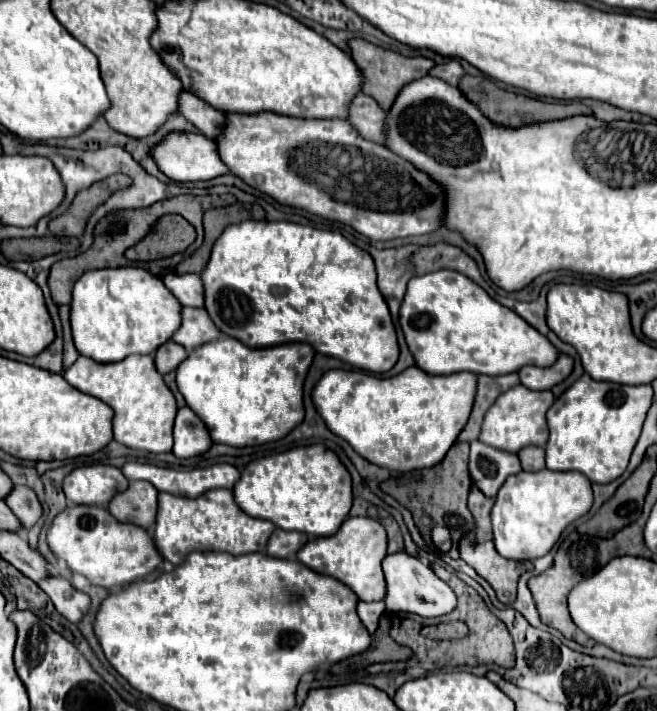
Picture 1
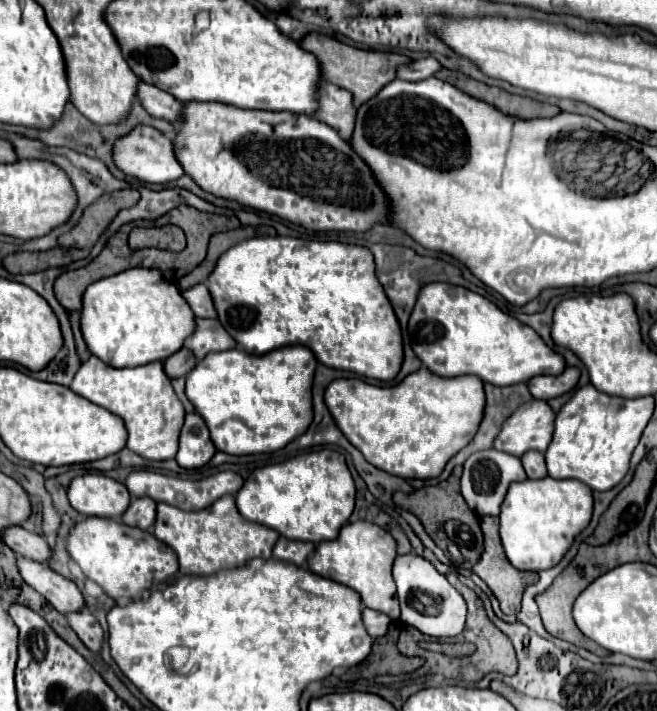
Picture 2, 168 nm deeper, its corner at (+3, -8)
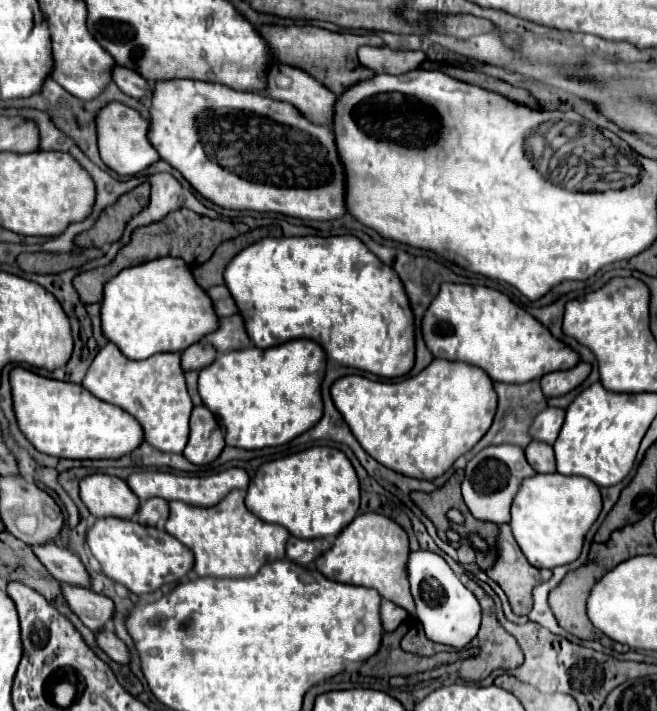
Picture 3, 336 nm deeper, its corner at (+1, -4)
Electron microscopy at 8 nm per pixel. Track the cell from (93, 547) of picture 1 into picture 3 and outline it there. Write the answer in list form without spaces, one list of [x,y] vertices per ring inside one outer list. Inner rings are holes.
[[[102,517],[86,533],[86,545],[96,561],[102,565],[102,573],[112,581],[124,585],[134,595],[144,595],[160,589],[164,583],[180,581],[194,565],[192,551],[176,541],[166,531],[140,525],[130,519]]]

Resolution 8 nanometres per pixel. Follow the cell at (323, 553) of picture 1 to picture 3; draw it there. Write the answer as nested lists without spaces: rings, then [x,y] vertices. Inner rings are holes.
[[[364,513],[364,515],[358,515],[336,537],[334,545],[324,555],[320,555],[320,559],[316,559],[316,569],[332,581],[372,587],[380,593],[382,599],[392,601],[398,607],[412,613],[414,599],[410,595],[406,569],[404,569],[408,561],[408,553],[410,553],[408,535],[398,523],[378,513]]]

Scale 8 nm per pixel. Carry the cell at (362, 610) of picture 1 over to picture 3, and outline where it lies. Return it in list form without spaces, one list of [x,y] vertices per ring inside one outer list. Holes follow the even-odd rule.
[[[382,601],[380,619],[382,619],[382,629],[384,631],[394,631],[406,617],[408,617],[408,611],[404,611],[402,607],[398,607],[390,601]]]

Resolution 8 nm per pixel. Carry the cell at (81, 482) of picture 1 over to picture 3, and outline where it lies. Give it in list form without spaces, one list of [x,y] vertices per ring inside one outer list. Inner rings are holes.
[[[104,473],[88,475],[80,481],[80,499],[94,517],[134,517],[138,497],[118,477]]]

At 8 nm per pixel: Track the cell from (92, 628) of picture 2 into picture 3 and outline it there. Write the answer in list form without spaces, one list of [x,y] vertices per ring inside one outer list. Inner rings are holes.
[[[102,627],[100,631],[96,631],[96,643],[116,663],[128,663],[128,649],[110,627]]]

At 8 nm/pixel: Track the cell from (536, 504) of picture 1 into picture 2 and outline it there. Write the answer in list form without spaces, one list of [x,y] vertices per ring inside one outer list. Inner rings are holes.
[[[552,479],[512,483],[502,503],[500,513],[500,537],[506,557],[516,569],[522,571],[544,571],[562,561],[590,519],[592,519],[592,489],[576,479]]]

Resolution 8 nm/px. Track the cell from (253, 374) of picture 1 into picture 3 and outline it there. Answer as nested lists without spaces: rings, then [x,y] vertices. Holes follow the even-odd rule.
[[[292,339],[284,345],[270,349],[238,349],[218,355],[214,363],[204,367],[198,375],[198,393],[202,403],[216,415],[218,423],[224,427],[224,441],[238,449],[262,449],[276,447],[292,441],[294,437],[308,431],[322,417],[322,397],[320,383],[326,369],[324,349],[310,339]]]

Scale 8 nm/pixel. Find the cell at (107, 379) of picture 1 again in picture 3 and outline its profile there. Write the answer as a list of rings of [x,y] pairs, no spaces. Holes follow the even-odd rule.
[[[112,343],[102,347],[86,371],[82,387],[94,397],[130,413],[144,429],[144,441],[158,451],[182,453],[188,443],[192,399],[186,391],[180,353],[156,353],[144,361],[126,359]]]

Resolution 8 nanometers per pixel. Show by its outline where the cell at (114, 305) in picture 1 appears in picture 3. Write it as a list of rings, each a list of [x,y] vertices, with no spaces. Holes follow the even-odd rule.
[[[164,257],[128,267],[104,285],[100,303],[104,337],[128,359],[148,359],[156,353],[180,353],[218,327],[212,301],[200,289],[182,259]]]

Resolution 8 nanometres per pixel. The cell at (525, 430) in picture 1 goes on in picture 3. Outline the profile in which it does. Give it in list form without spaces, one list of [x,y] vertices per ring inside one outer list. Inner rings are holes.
[[[546,407],[532,421],[530,435],[532,435],[534,441],[542,441],[542,443],[552,445],[556,441],[556,437],[558,437],[558,431],[560,431],[562,423],[564,423],[564,409]]]

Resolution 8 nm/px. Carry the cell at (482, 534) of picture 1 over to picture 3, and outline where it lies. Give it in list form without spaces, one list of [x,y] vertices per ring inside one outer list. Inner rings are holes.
[[[500,525],[496,551],[496,563],[486,571],[486,575],[502,587],[516,615],[528,615],[532,609],[532,589],[542,581],[540,569],[526,561],[512,537],[510,525]]]

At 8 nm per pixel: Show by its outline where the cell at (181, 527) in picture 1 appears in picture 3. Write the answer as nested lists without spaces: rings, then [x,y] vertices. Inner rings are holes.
[[[230,491],[214,507],[194,507],[182,501],[170,503],[166,531],[194,553],[194,573],[198,577],[252,577],[268,561],[284,559],[284,545],[290,533],[274,523],[266,523],[244,505],[246,491]]]

